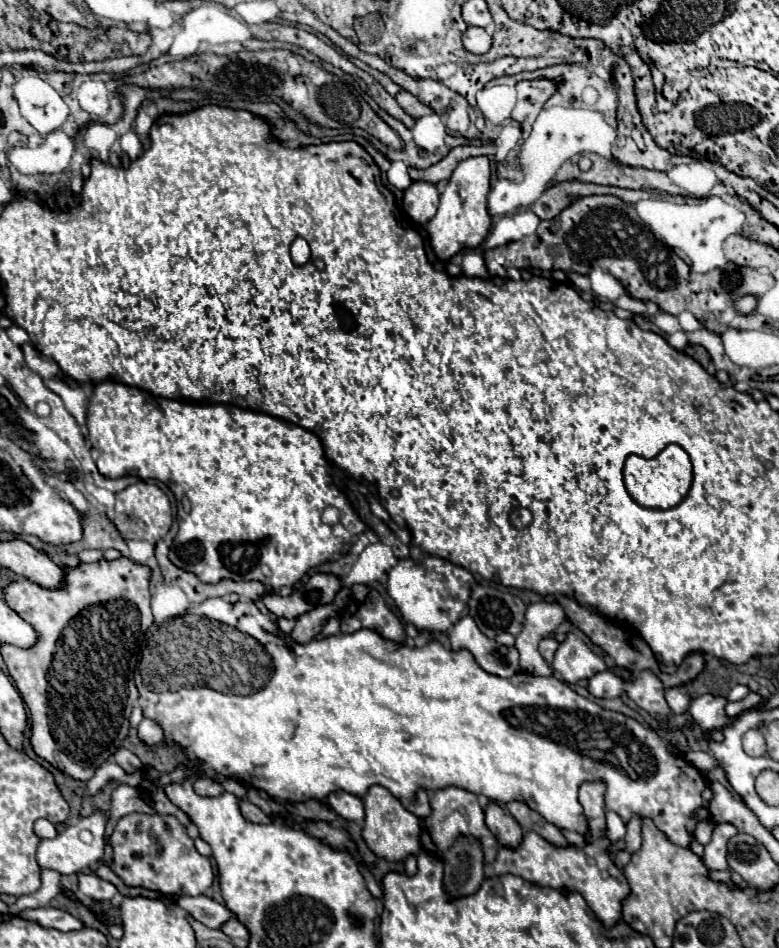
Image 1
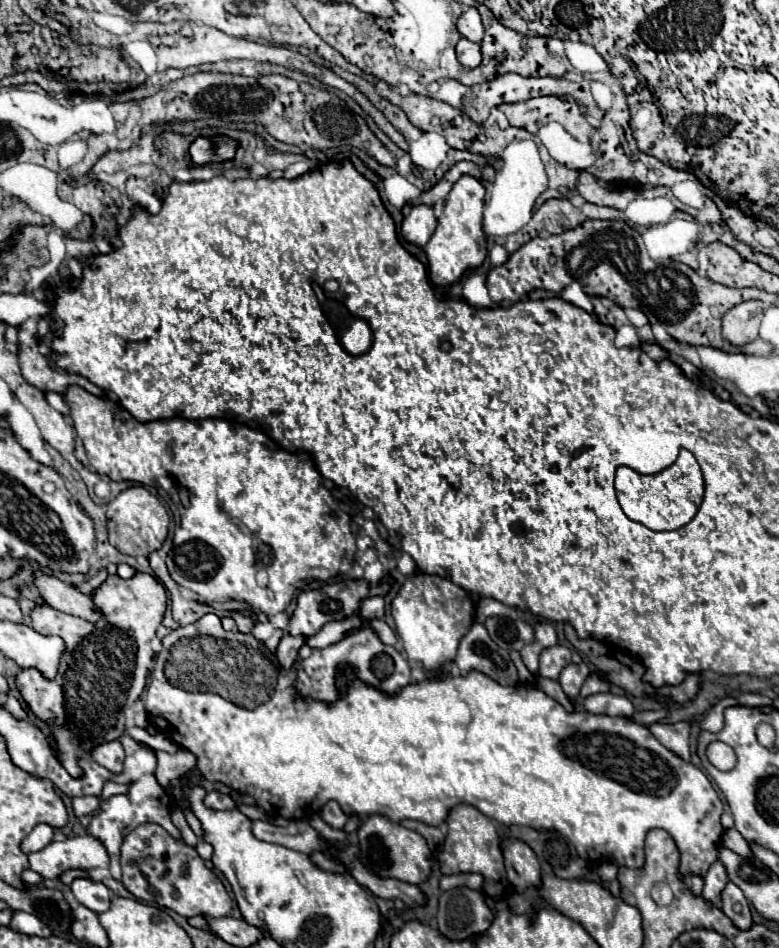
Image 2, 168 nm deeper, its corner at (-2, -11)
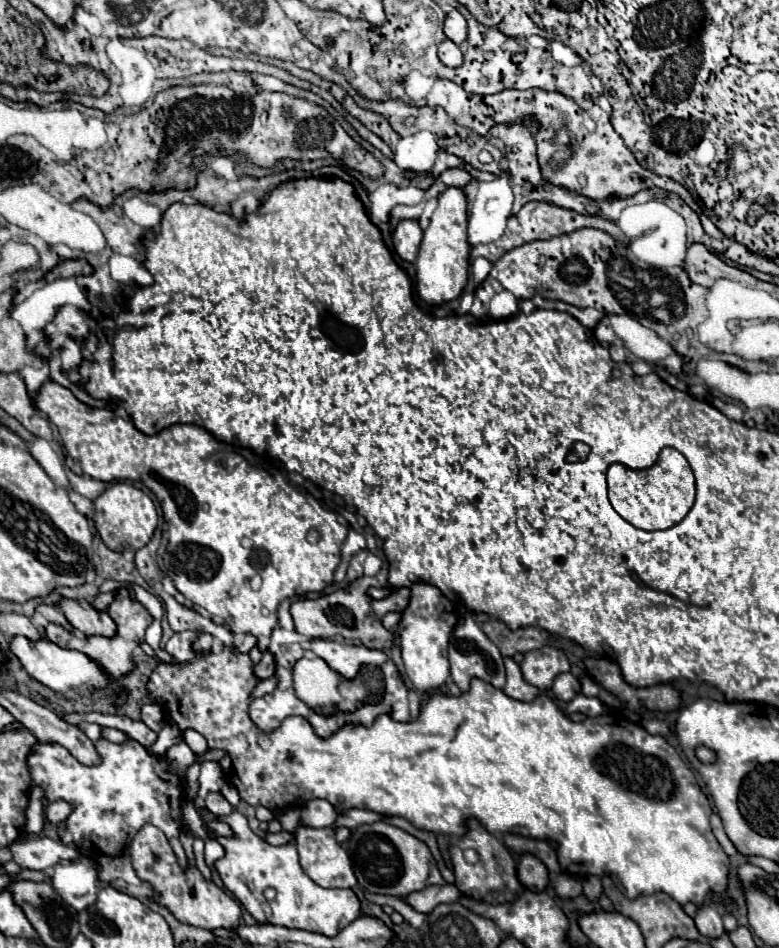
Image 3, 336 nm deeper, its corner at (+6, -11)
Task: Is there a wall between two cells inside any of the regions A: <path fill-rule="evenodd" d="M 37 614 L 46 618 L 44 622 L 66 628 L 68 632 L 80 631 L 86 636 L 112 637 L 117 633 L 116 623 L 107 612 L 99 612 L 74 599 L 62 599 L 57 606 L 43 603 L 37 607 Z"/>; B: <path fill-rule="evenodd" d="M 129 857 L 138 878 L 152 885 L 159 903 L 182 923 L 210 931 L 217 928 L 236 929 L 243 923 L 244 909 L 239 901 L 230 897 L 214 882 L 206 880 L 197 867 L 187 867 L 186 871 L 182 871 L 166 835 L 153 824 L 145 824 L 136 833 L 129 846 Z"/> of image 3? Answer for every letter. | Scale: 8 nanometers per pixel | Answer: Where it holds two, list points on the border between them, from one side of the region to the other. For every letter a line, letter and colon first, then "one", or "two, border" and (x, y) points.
A: two, border (56, 607), (65, 618), (75, 630)
B: one

